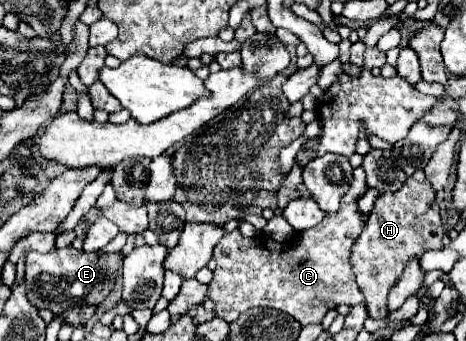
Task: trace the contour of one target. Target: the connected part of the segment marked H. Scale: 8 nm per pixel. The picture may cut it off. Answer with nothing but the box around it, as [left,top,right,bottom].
[350,169,444,319]

